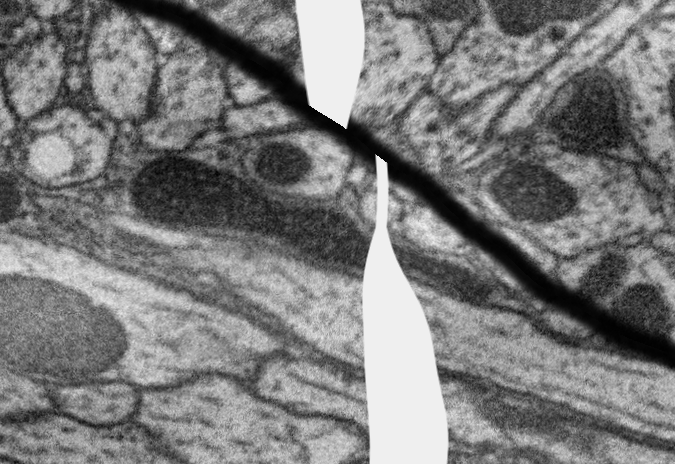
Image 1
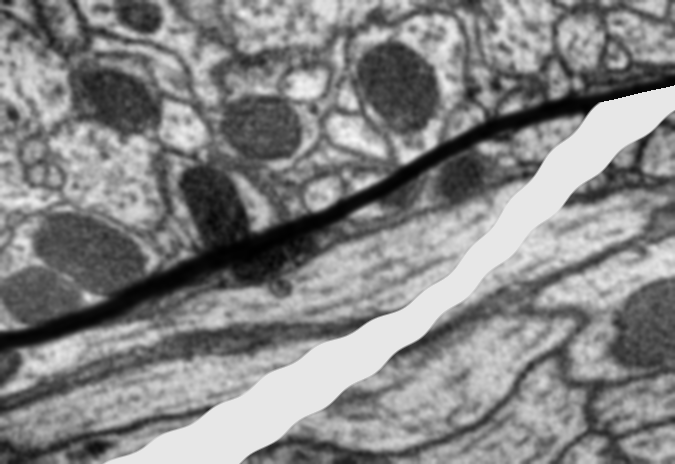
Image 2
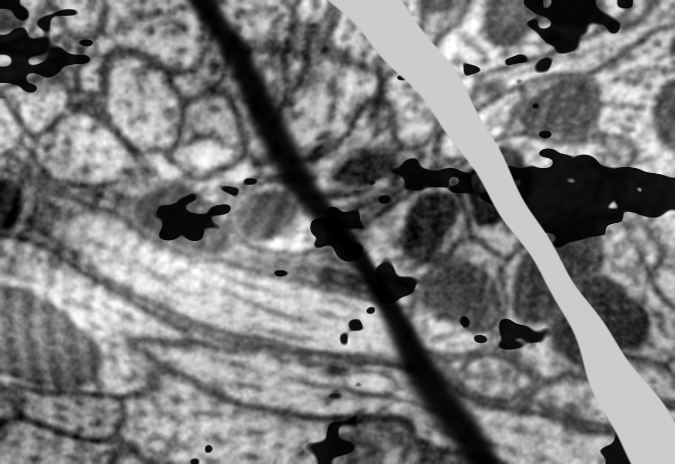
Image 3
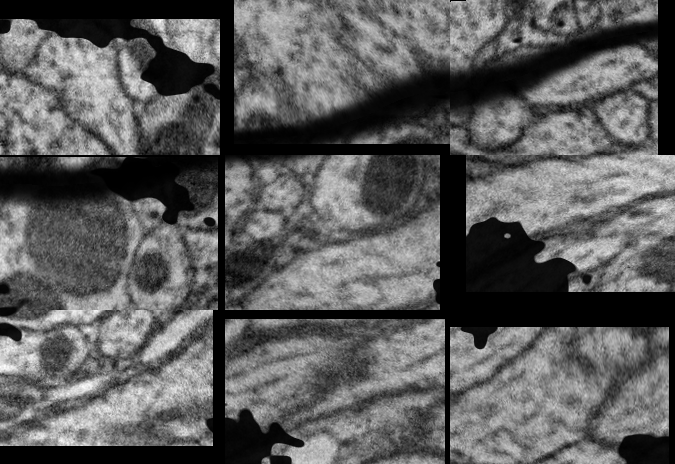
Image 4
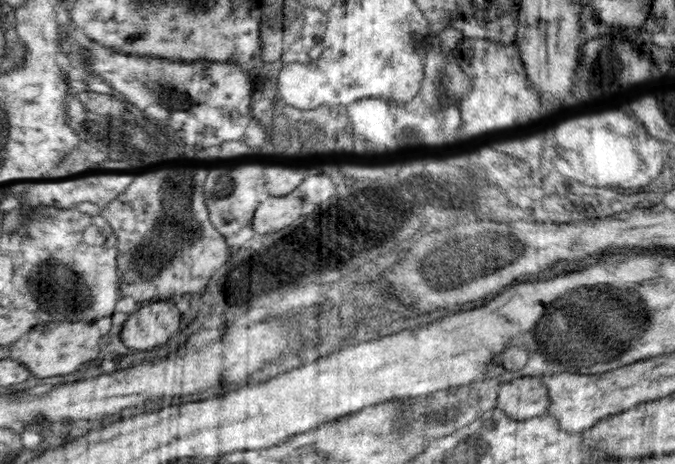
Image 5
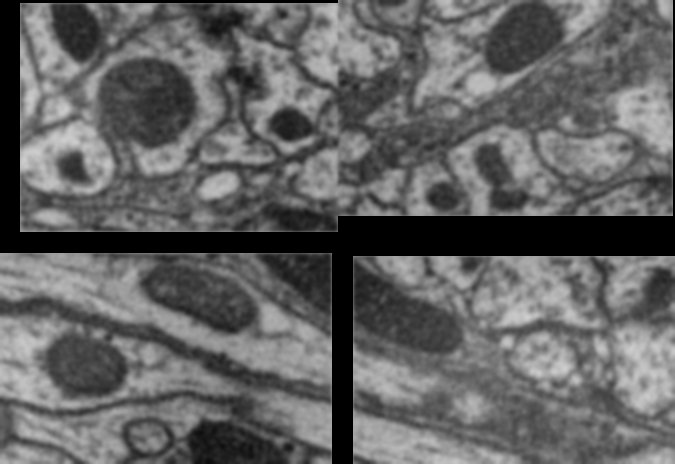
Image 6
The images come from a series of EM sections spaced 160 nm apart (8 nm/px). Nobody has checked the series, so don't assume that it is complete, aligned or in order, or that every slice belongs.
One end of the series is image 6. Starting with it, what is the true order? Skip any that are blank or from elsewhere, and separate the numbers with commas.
6, 5, 1, 3, 2, 4

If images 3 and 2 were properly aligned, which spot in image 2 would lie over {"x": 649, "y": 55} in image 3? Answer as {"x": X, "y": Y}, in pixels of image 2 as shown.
{"x": 10, "y": 29}

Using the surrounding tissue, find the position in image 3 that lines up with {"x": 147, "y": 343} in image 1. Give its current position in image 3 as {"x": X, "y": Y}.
{"x": 141, "y": 359}

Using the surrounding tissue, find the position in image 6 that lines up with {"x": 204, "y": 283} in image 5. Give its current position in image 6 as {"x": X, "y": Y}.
{"x": 486, "y": 332}

